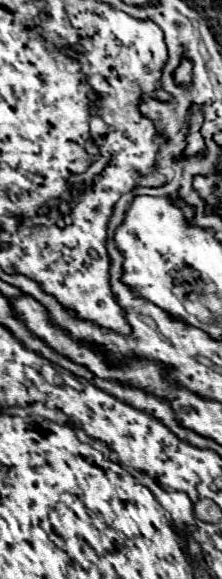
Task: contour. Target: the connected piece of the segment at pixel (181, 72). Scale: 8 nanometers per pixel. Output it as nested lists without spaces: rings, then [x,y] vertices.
[[[182,58],[180,60],[180,64],[174,68],[174,82],[178,84],[178,86],[190,86],[192,84],[192,60],[190,58]]]

